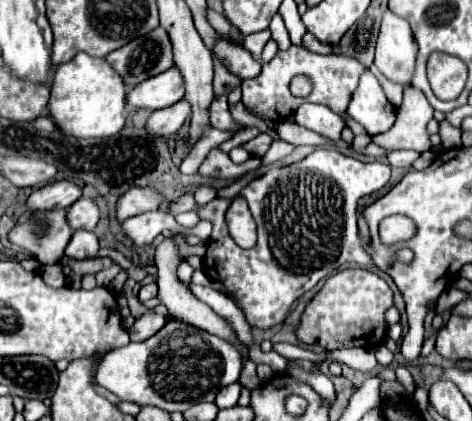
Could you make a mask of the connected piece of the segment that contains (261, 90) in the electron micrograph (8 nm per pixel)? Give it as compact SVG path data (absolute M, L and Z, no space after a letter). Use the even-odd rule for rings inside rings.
M291 46L287 52L277 52L277 56L263 64L263 70L257 78L253 80L243 80L241 84L241 92L243 92L243 104L249 106L253 112L265 114L273 120L285 120L289 118L297 106L301 106L301 102L317 102L317 104L325 104L329 106L333 112L343 114L349 106L349 100L359 84L359 76L361 70L365 70L365 66L349 56L341 56L341 54L313 54L301 46ZM295 76L307 76L313 82L313 90L307 98L295 98L289 92L289 82Z

